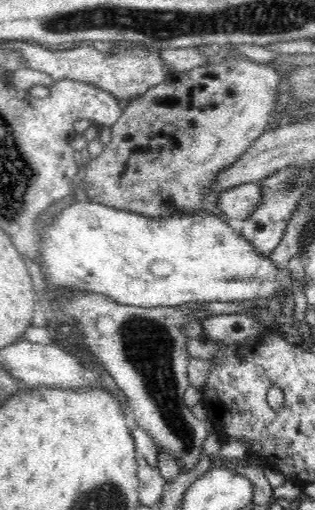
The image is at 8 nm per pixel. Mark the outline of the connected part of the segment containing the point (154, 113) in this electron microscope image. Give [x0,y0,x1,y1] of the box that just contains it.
[82,55,285,219]

